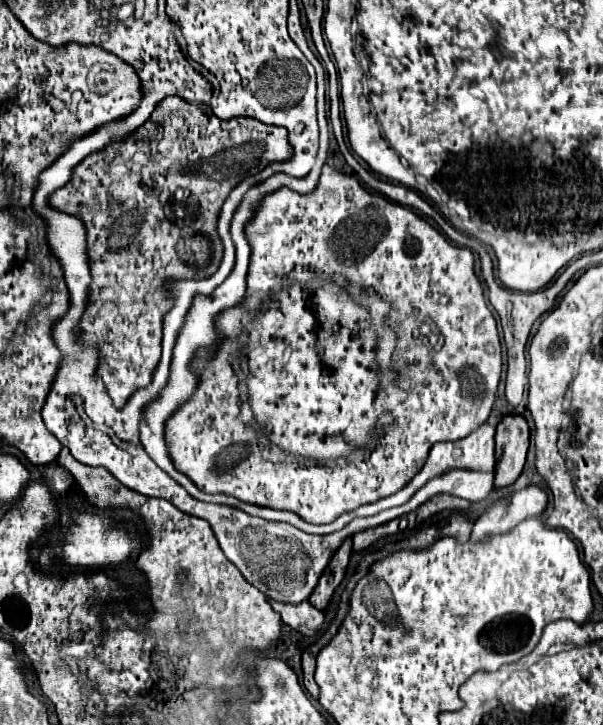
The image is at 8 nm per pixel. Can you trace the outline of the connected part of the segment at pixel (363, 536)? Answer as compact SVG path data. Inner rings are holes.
M369 528L369 530L361 530L353 536L353 548L355 550L361 550L361 548L367 548L371 542L375 542L375 528Z

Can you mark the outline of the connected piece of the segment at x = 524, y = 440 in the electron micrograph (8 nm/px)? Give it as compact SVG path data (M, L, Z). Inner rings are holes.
M507 414L497 424L495 434L495 486L509 486L525 466L529 448L529 424L521 414Z

